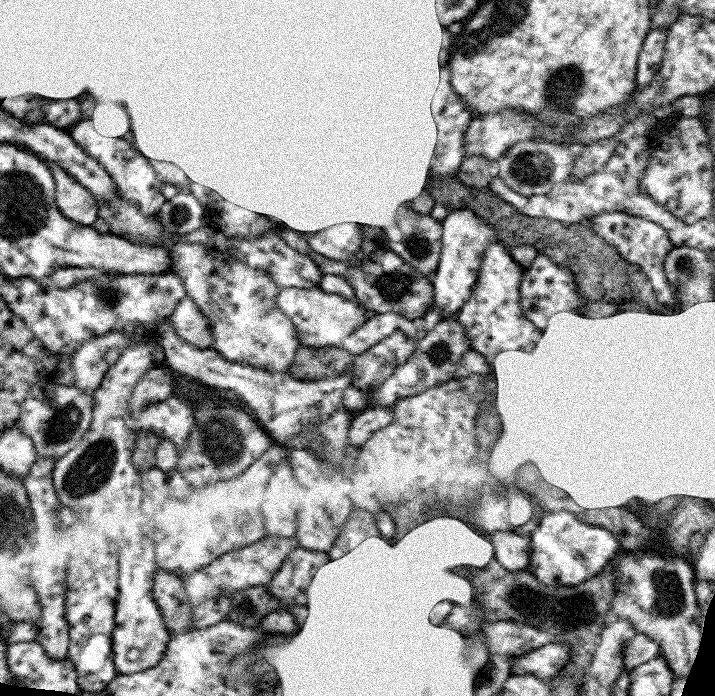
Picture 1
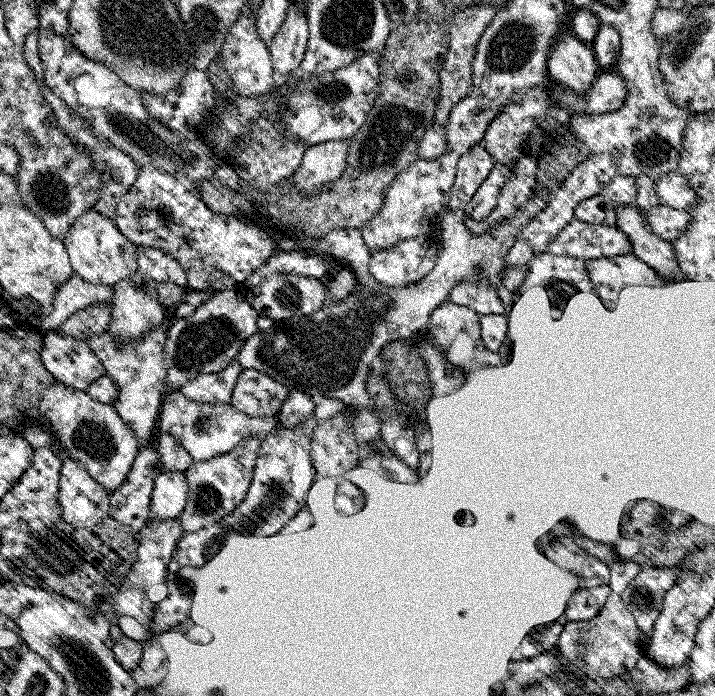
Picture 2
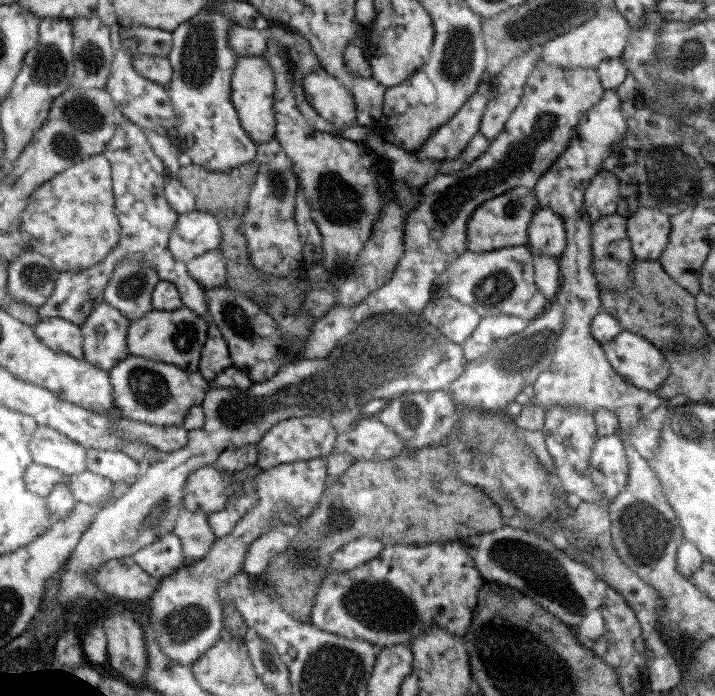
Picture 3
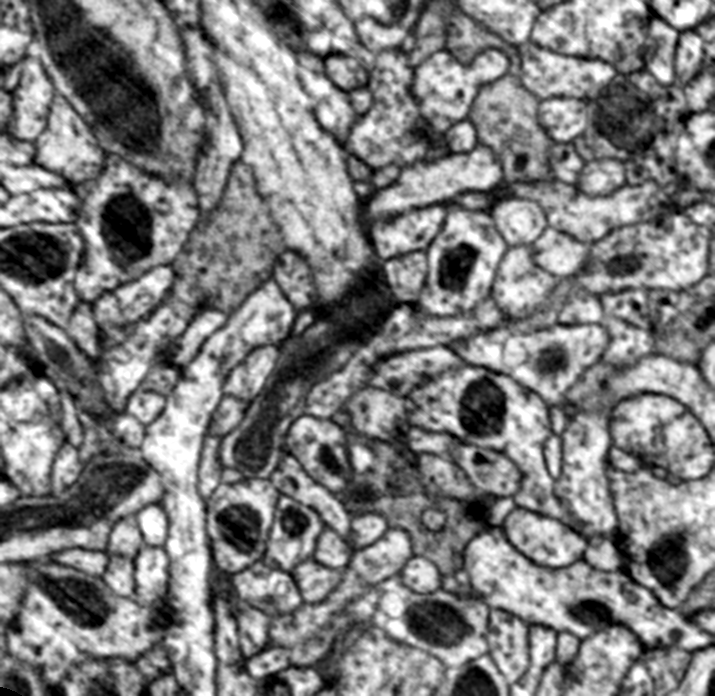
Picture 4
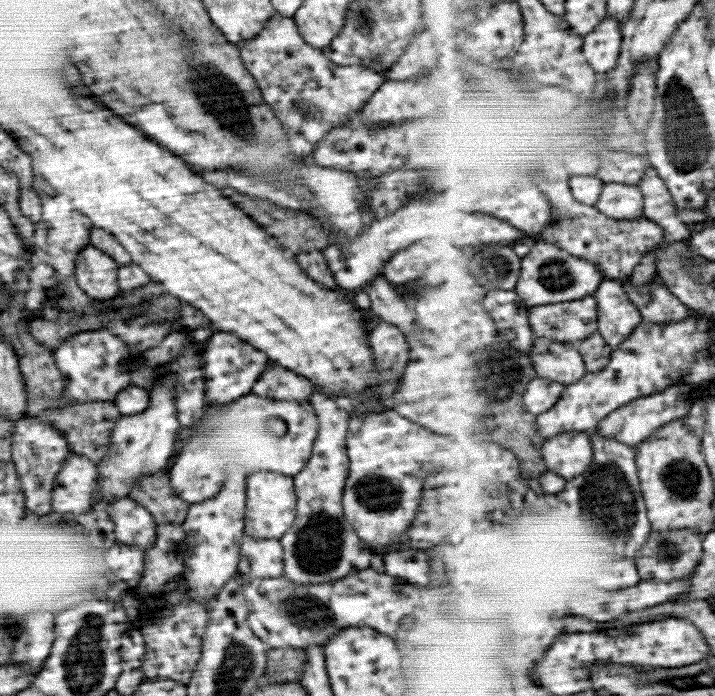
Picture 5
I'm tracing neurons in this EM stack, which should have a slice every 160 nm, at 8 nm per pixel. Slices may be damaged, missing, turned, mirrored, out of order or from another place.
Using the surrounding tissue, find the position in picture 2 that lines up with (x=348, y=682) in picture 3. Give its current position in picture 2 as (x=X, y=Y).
(x=336, y=15)

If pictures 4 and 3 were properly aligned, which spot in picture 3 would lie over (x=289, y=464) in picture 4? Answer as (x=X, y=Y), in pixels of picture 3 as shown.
(x=225, y=369)

